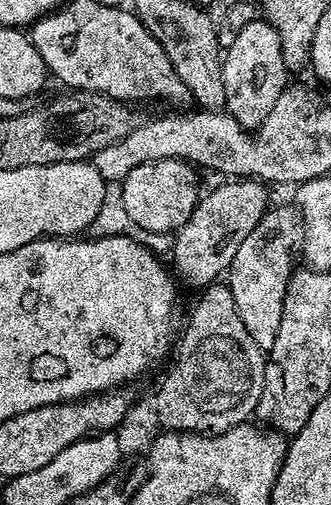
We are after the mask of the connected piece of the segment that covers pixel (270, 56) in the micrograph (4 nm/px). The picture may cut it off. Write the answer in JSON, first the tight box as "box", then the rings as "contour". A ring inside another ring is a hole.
{"box":[222,18,290,130],"contour":[[[257,18],[238,30],[238,38],[222,56],[226,102],[224,108],[247,130],[256,130],[266,120],[275,102],[290,84],[290,73],[282,58],[282,42],[278,30],[267,19]]]}

